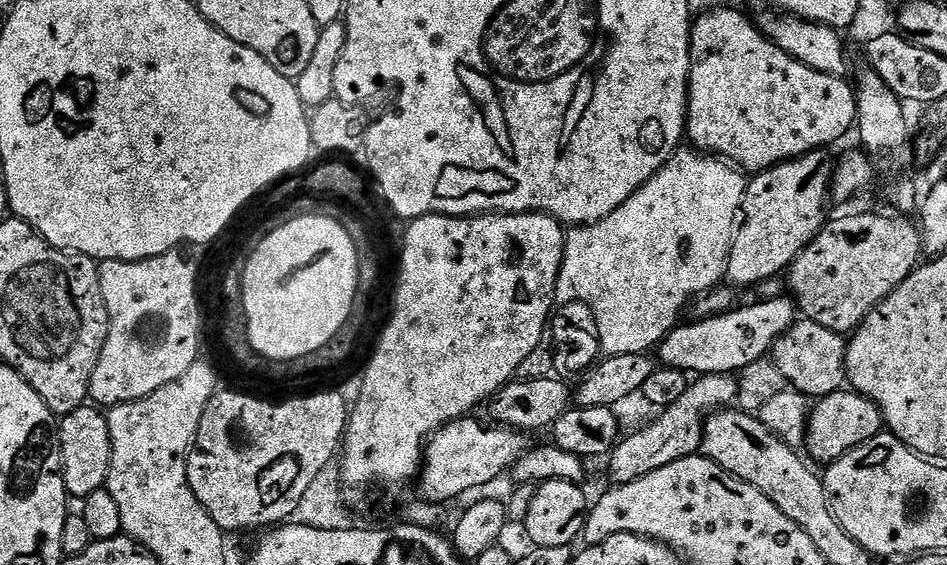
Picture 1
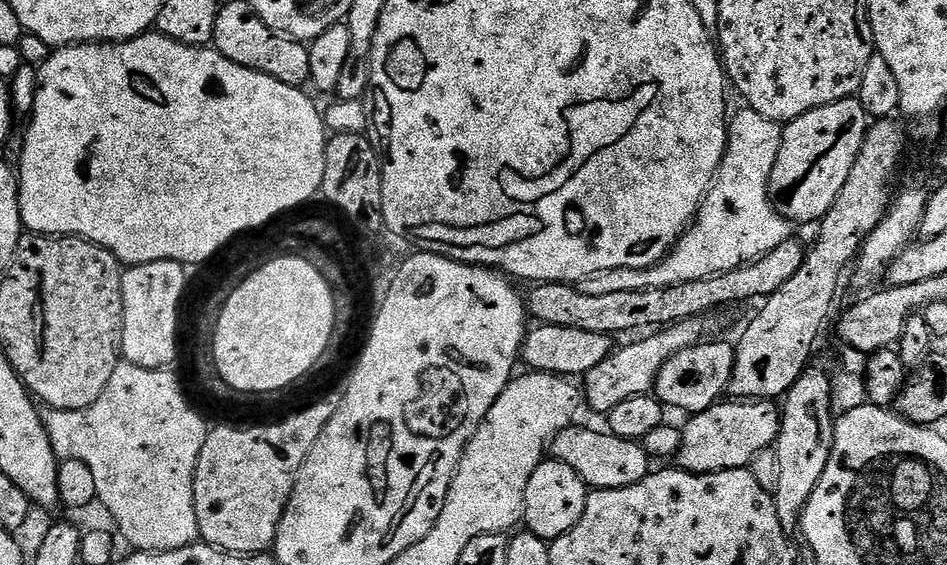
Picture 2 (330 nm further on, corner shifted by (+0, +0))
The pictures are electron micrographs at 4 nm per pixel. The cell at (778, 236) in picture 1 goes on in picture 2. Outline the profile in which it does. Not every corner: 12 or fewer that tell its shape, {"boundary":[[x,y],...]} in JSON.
{"boundary":[[839,100],[783,125],[768,197],[823,220],[870,117]]}

